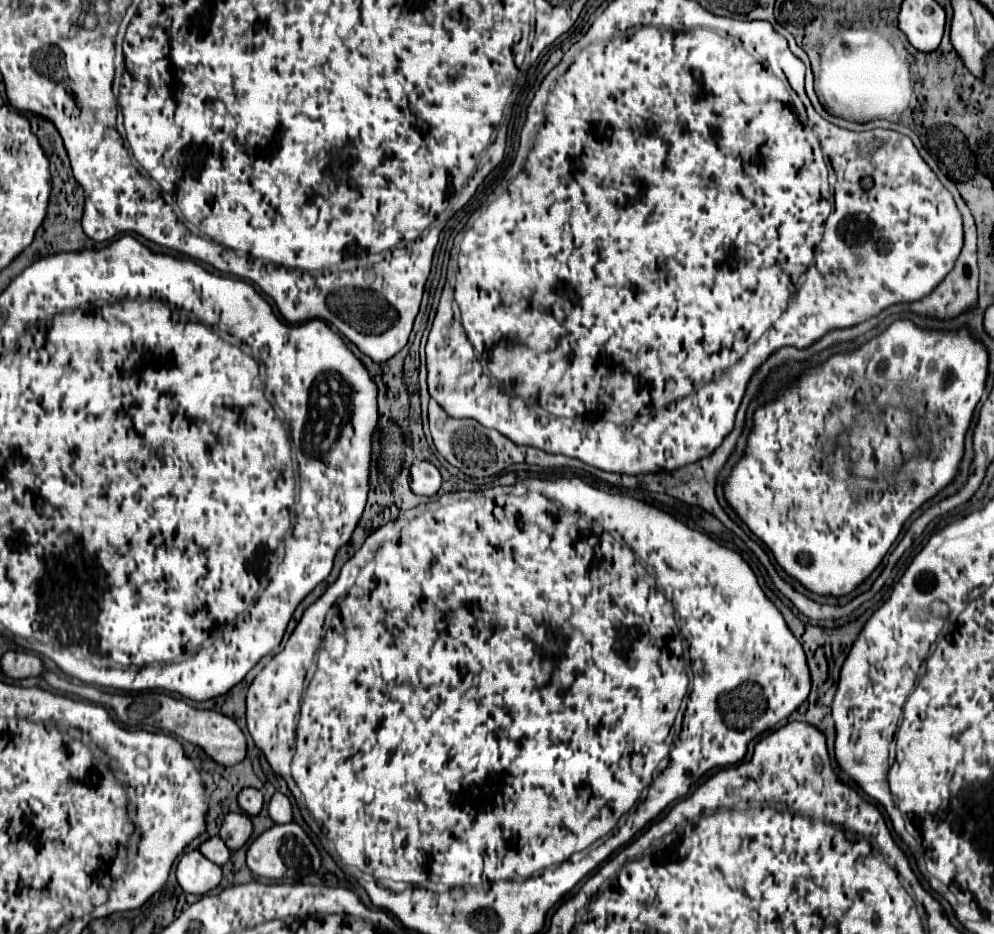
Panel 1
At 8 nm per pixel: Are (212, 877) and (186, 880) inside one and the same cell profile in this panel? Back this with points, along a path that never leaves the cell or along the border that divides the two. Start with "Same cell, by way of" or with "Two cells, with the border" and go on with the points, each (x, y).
Same cell, by way of (200, 885)

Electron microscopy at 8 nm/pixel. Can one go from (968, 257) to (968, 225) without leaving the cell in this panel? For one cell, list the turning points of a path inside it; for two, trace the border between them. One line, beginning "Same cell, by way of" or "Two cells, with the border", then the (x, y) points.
Same cell, by way of (967, 248)

